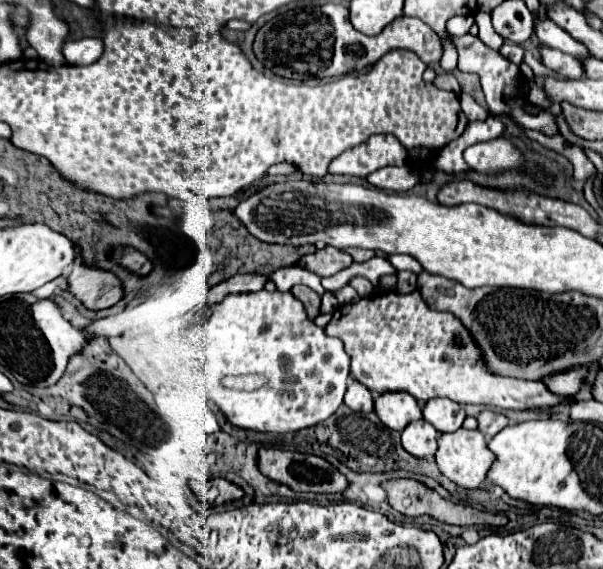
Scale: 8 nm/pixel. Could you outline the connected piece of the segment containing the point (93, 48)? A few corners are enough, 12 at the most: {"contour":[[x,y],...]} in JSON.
{"contour":[[101,38],[65,42],[67,64],[93,64],[103,54]]}

